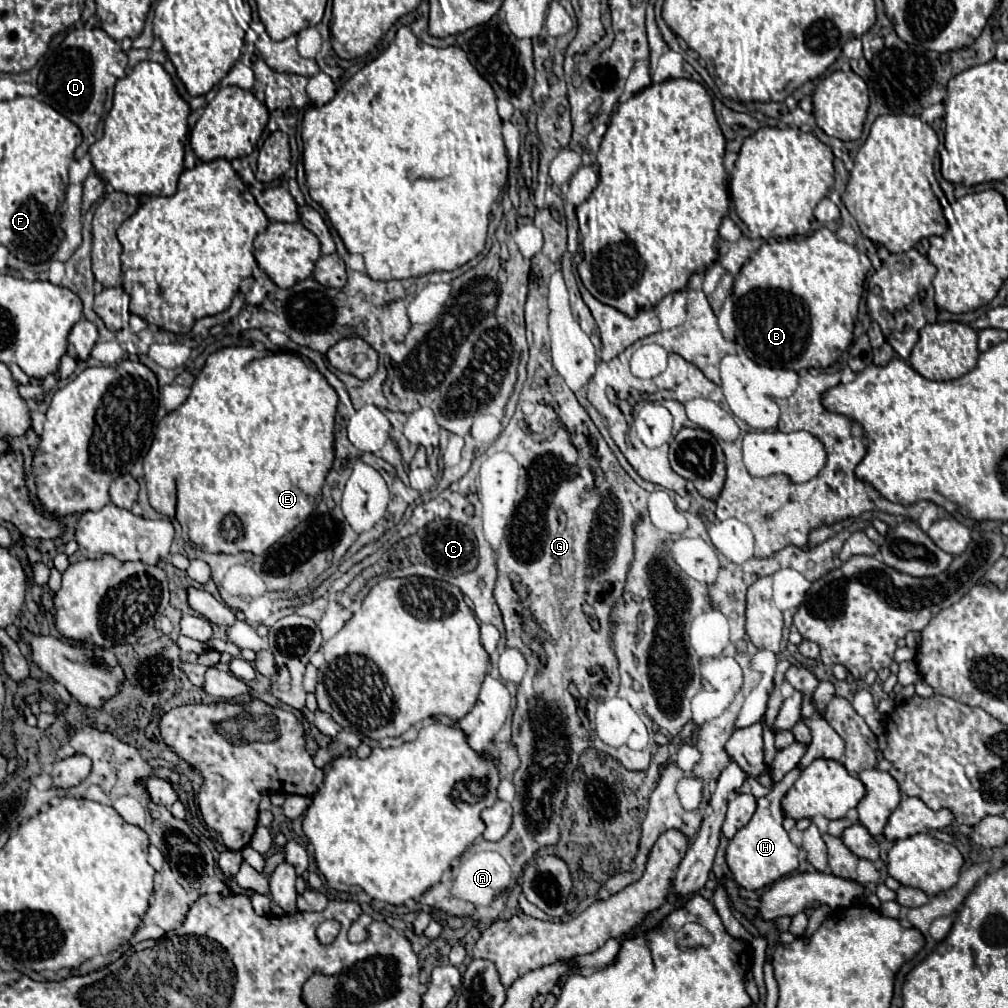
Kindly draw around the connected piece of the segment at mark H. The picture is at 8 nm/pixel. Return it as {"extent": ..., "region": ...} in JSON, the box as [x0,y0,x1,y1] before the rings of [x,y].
{"extent":[725,765,801,889],"region":[[[797,765],[783,777],[781,783],[775,783],[771,787],[769,795],[757,799],[757,809],[755,809],[751,821],[743,829],[739,829],[735,833],[735,837],[729,841],[725,859],[729,863],[733,879],[745,889],[767,887],[767,885],[775,883],[777,879],[793,873],[799,867],[799,847],[793,845],[793,841],[789,839],[789,833],[781,825],[781,821],[783,821],[781,799],[785,797],[785,793],[791,789],[791,785],[797,781],[799,775],[801,775],[801,767]]]}

